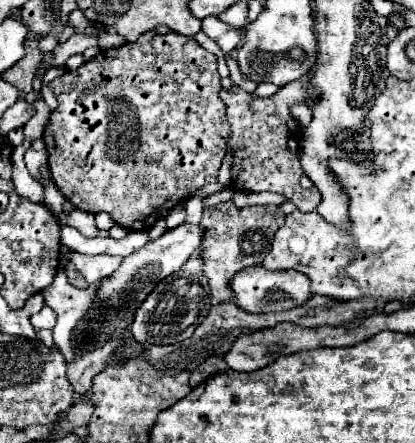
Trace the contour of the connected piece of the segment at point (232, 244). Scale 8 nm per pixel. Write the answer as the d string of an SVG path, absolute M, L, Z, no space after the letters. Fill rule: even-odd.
M221 202L217 206L203 210L203 218L199 222L199 226L203 228L203 244L201 244L203 274L207 276L211 296L215 300L233 302L229 280L241 268L261 264L261 258L265 258L265 254L271 248L273 234L283 222L285 222L285 214L275 204L237 208L233 202Z

